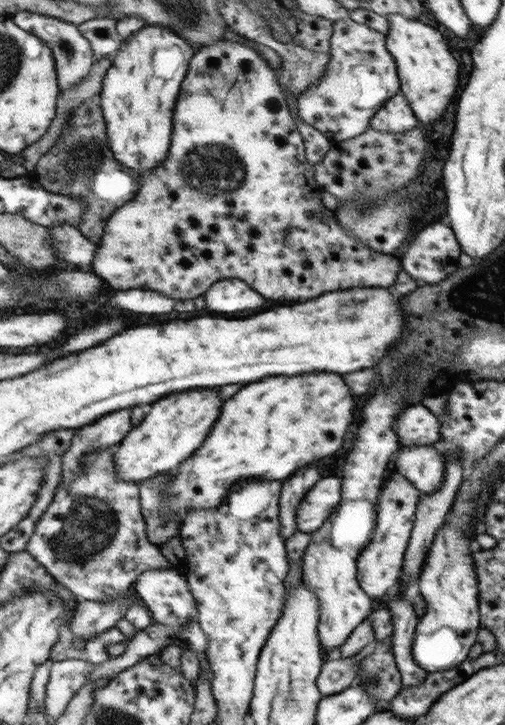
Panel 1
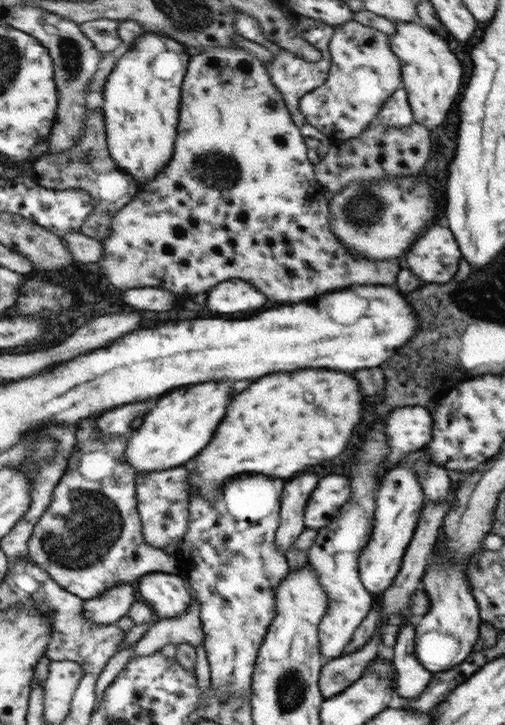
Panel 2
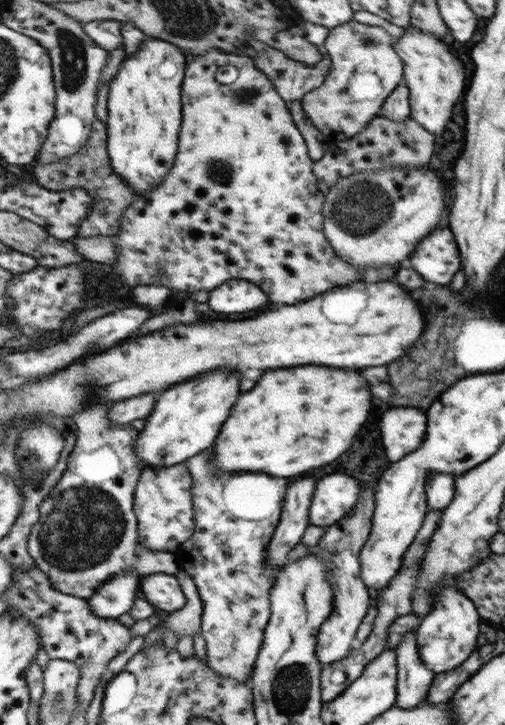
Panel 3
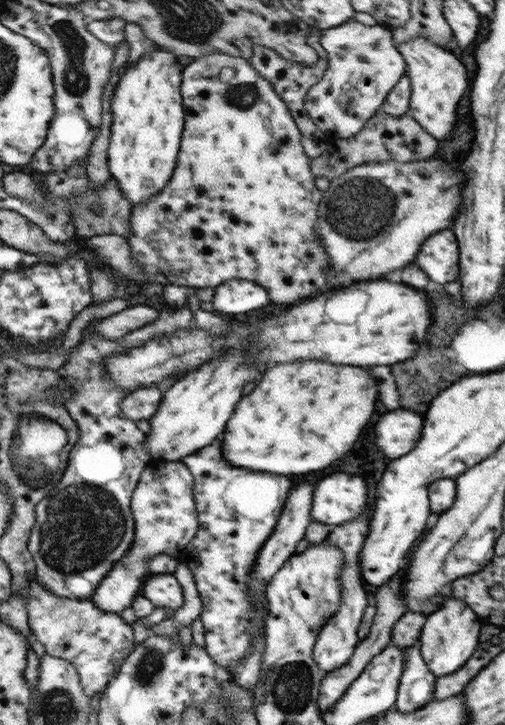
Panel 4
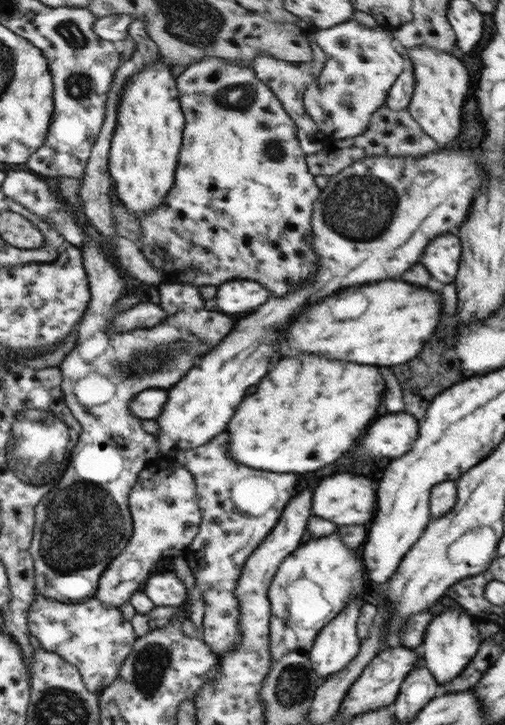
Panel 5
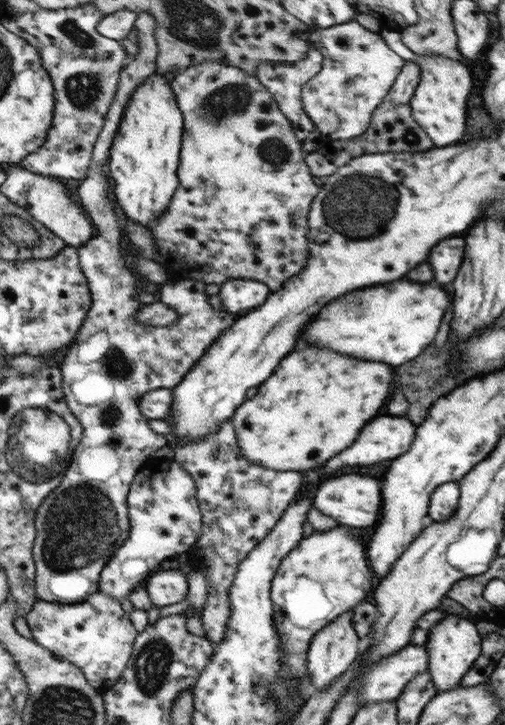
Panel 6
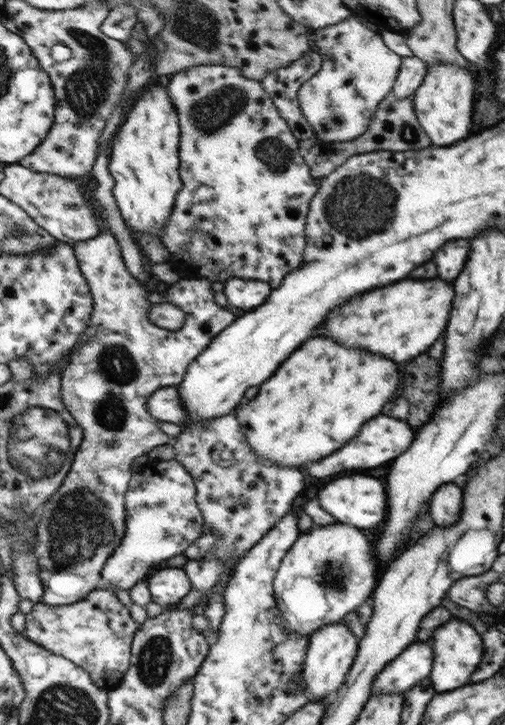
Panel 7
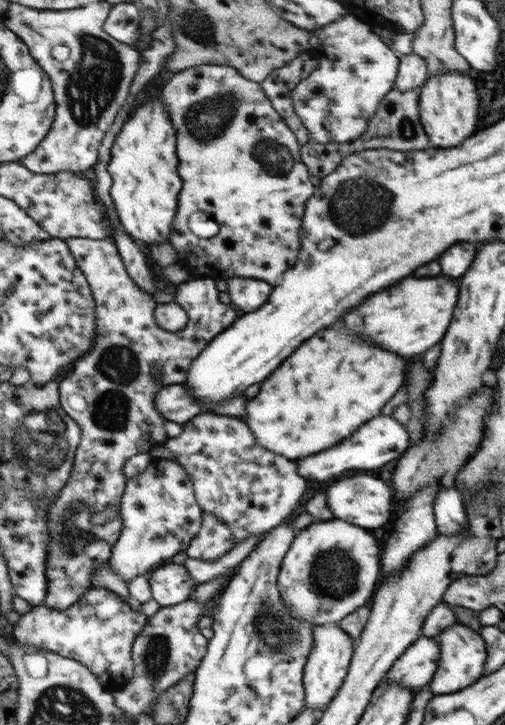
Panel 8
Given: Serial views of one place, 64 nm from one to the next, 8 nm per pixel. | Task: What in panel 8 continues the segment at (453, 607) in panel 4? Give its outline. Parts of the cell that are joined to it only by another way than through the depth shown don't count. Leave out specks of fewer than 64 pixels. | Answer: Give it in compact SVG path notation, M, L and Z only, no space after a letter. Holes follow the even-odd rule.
M453 624L449 628L443 628L435 638L440 644L440 658L437 660L432 682L429 684L433 695L457 693L457 690L463 690L480 680L488 651L479 633L475 634L473 630L465 628L465 625Z

